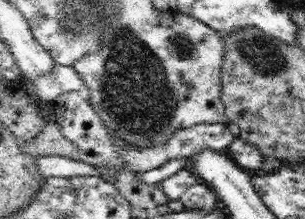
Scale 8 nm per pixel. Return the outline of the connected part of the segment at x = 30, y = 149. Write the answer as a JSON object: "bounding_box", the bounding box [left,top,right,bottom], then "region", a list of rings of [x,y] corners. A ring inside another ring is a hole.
{"bounding_box":[21,114,79,158],"region":[[[52,114],[49,115],[49,120],[35,138],[22,142],[21,149],[34,157],[60,155],[72,158],[79,152],[77,144],[61,134],[57,122],[52,120]]]}

